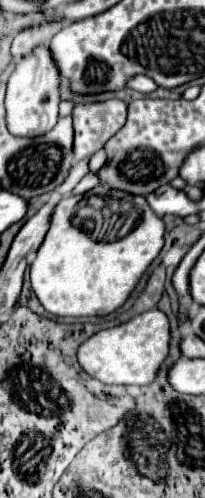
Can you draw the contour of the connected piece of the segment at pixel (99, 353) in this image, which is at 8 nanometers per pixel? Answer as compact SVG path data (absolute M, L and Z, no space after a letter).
M147 310L139 314L137 318L93 334L89 340L85 340L79 346L79 364L85 372L89 372L93 378L101 380L103 384L135 384L135 386L147 386L155 376L159 374L159 368L169 356L169 320L161 310Z

